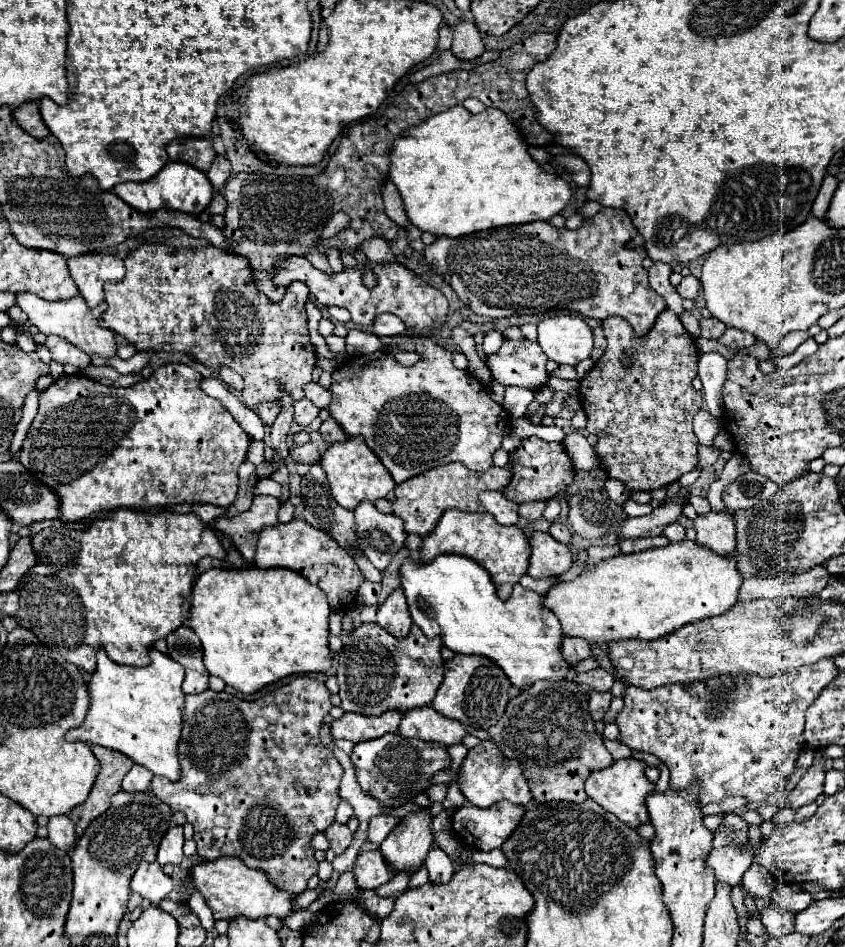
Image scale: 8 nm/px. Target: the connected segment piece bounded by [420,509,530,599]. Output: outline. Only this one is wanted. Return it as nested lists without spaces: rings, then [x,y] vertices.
[[[448,509],[440,517],[436,529],[422,539],[420,559],[432,561],[440,553],[458,553],[458,555],[466,555],[466,557],[472,557],[474,561],[478,561],[492,575],[492,579],[498,587],[500,599],[508,599],[512,593],[512,587],[528,571],[530,543],[518,525],[504,527],[486,511],[466,513],[466,511],[458,511],[458,509]]]

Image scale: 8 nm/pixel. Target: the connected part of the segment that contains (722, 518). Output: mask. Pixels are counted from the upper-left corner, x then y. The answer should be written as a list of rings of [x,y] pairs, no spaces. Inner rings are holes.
[[[708,511],[694,521],[696,541],[720,555],[730,555],[736,547],[736,523],[730,511]]]

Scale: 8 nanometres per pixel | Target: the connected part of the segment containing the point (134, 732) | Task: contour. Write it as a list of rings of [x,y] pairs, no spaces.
[[[98,649],[98,663],[86,687],[90,707],[84,721],[66,733],[68,741],[84,741],[88,745],[102,745],[128,755],[134,763],[144,765],[156,775],[170,781],[180,777],[178,765],[178,739],[182,725],[184,669],[158,649],[150,649],[150,665],[124,667],[108,659],[104,649]]]

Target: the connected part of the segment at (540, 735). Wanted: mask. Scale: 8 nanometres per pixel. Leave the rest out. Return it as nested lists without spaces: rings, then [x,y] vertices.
[[[568,679],[536,681],[508,701],[504,717],[486,733],[504,757],[518,759],[524,765],[524,777],[536,801],[582,803],[586,799],[586,777],[614,763],[588,713],[586,693]]]

